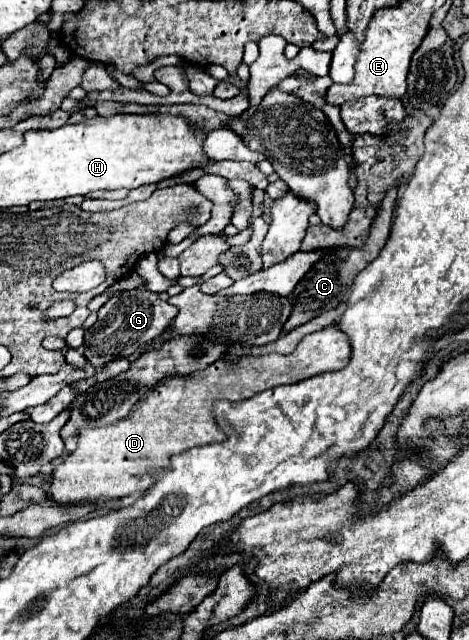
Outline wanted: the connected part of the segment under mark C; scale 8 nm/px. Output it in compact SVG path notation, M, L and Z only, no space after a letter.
M392 187L390 191L386 191L386 197L384 201L380 203L380 209L378 209L378 215L370 227L370 235L366 239L366 243L362 247L350 247L348 249L348 257L346 257L346 247L332 247L332 249L326 249L322 259L318 259L318 263L314 263L314 267L298 281L298 285L294 287L294 293L292 293L292 299L294 299L294 305L292 305L292 315L290 319L286 321L284 325L284 333L292 331L294 327L298 325L304 325L308 323L310 319L318 317L320 313L328 311L328 309L334 309L344 297L346 293L350 291L350 285L354 281L354 277L368 265L372 263L378 253L382 251L382 247L386 245L388 241L388 233L390 233L390 223L392 223L392 213L394 213L394 203L396 203L396 195L398 195L398 189Z

